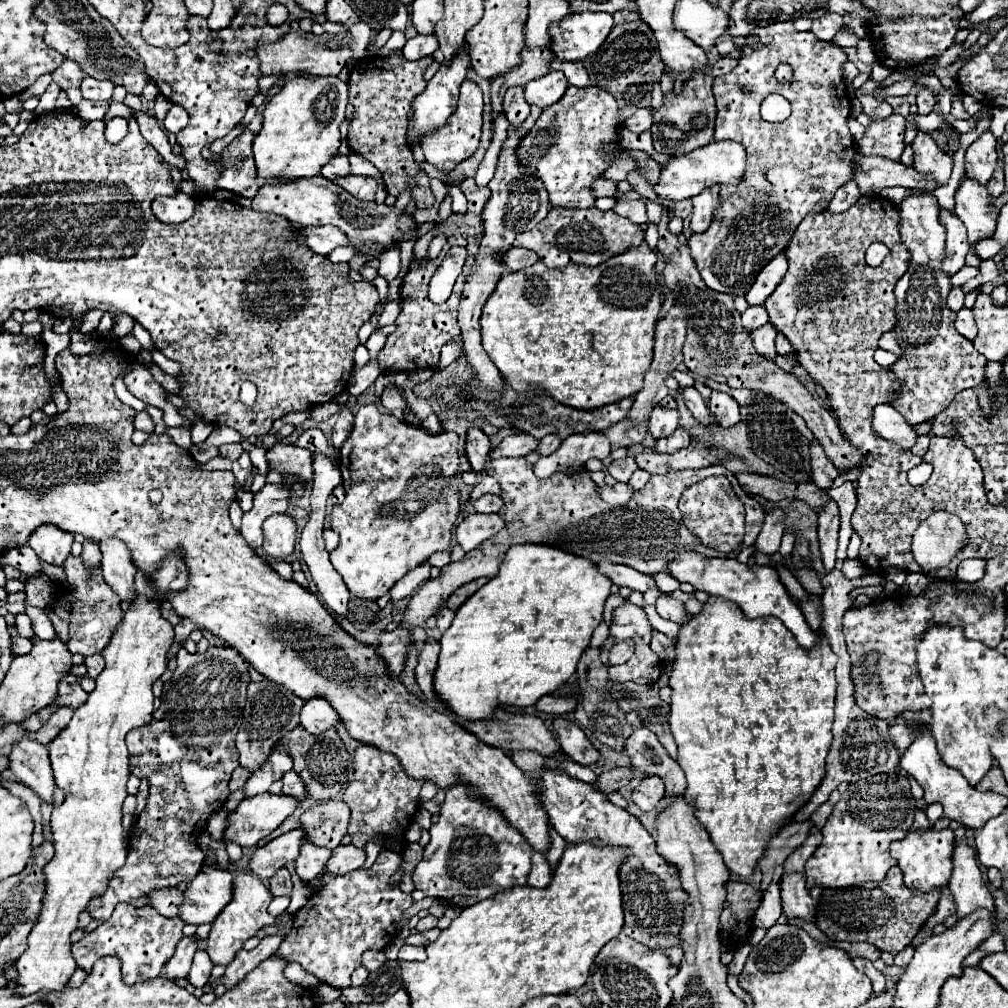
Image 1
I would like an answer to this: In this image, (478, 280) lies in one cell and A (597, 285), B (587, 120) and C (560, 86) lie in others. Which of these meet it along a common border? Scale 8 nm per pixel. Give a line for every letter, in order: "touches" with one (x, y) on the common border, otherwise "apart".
A: touches (481, 331)
B: touches (530, 169)
C: touches (536, 106)

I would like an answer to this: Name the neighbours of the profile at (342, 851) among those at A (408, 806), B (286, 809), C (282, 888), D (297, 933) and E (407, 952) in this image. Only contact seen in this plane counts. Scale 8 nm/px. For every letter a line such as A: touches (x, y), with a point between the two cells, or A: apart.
A: touches (356, 846)
B: apart
C: apart
D: touches (343, 874)
E: apart

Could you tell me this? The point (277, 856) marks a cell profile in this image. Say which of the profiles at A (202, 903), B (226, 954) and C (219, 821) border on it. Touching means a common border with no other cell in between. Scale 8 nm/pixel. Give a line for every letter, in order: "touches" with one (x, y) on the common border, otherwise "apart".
A: apart
B: touches (256, 875)
C: apart

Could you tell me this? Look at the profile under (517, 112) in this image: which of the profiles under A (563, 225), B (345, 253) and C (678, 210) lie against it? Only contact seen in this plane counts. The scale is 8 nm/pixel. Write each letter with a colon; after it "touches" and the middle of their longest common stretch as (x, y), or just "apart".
A: apart
B: apart
C: apart

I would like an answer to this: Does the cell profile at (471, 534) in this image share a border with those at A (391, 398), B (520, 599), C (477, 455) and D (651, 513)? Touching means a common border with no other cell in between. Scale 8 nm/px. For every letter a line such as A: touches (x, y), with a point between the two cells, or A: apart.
A: apart
B: apart
C: apart
D: touches (491, 536)

